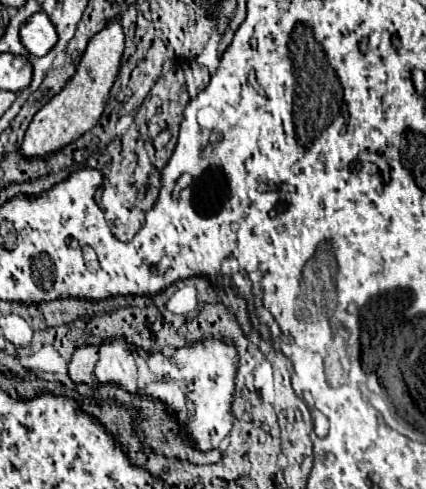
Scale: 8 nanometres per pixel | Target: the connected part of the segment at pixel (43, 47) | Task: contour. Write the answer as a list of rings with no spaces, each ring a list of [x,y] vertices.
[[[44,11],[34,13],[20,25],[20,41],[32,55],[46,55],[58,41],[58,33]]]

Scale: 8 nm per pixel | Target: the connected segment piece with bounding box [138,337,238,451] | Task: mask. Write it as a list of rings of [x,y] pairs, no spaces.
[[[202,337],[190,345],[174,349],[170,357],[164,357],[164,369],[160,369],[160,379],[152,381],[150,385],[144,387],[144,391],[138,391],[138,393],[166,401],[170,411],[174,411],[176,419],[184,425],[186,433],[196,441],[196,447],[200,451],[212,451],[212,449],[220,447],[222,439],[232,429],[232,397],[234,397],[234,389],[236,389],[236,385],[234,385],[236,369],[238,369],[238,351],[232,343],[226,343],[226,341],[214,339],[214,337]]]

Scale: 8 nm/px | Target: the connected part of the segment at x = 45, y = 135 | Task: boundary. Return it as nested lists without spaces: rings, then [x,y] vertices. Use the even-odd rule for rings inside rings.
[[[112,19],[110,23],[106,23],[102,31],[98,31],[88,41],[88,47],[76,67],[76,73],[70,77],[64,89],[58,95],[54,95],[30,121],[22,143],[22,155],[28,155],[28,157],[54,155],[60,147],[72,143],[72,139],[78,139],[80,135],[84,135],[84,131],[90,131],[98,123],[104,111],[104,105],[108,101],[110,87],[118,75],[122,51],[124,51],[122,25],[120,25],[120,19]]]

